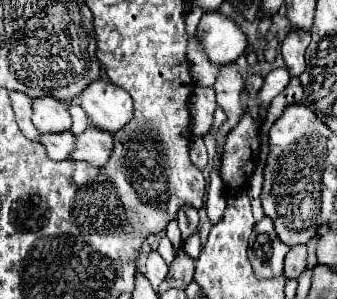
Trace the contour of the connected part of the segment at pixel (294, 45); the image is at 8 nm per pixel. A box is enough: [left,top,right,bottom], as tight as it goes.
[280,30,310,76]

